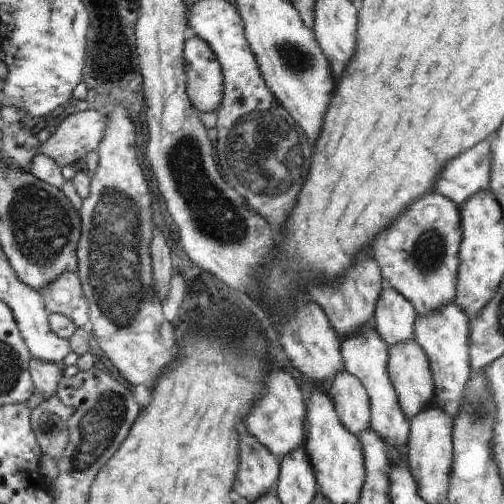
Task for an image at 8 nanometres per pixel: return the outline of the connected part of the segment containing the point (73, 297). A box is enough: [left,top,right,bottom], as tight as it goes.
[43,273,92,327]

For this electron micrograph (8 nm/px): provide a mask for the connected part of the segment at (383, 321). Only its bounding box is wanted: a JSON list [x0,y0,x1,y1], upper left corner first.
[372,290,416,347]

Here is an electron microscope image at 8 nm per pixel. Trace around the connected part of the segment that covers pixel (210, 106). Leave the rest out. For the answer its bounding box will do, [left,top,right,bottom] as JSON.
[185,37,223,113]

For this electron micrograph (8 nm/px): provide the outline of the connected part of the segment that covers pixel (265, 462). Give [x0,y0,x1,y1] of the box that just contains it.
[238,435,280,503]

